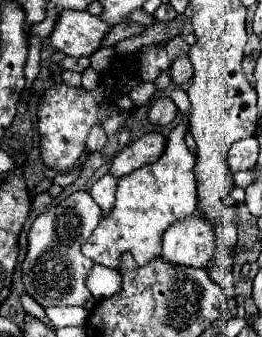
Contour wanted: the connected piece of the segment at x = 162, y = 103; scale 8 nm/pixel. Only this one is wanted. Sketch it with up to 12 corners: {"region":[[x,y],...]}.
{"region":[[169,96],[153,100],[149,122],[167,126],[177,116]]}

